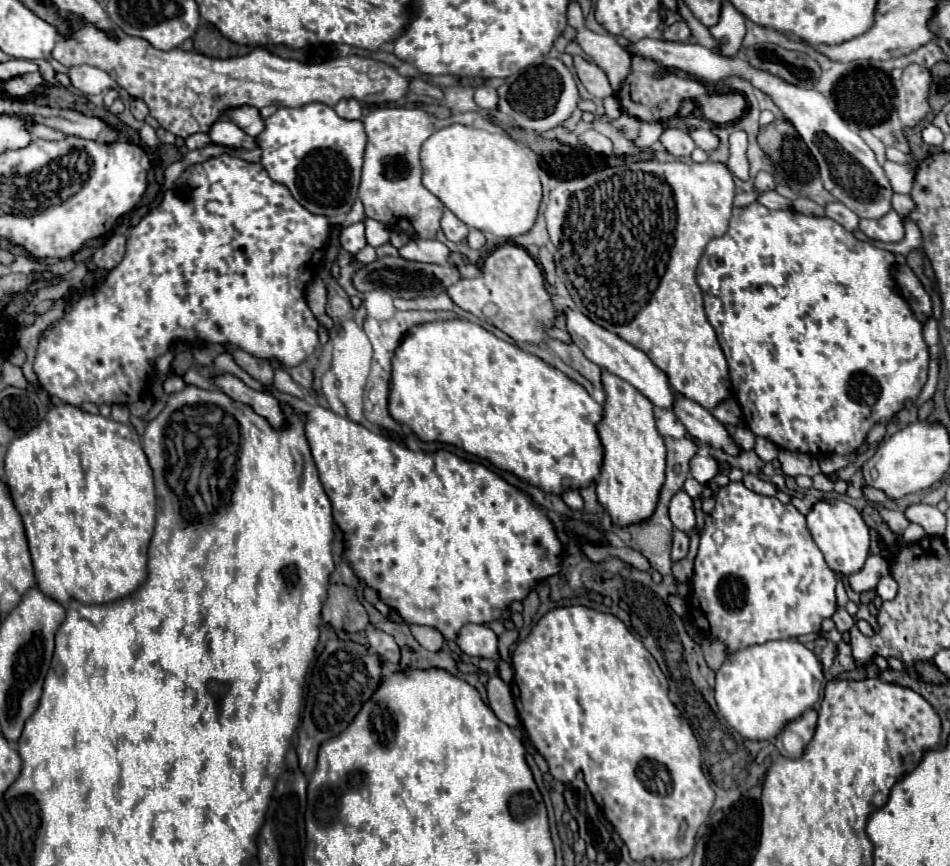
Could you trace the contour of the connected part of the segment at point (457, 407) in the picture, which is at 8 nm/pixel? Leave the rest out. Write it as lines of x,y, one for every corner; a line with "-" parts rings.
461,318
427,322
409,330
393,356
389,414
399,424
407,424
421,440
459,446
549,494
589,486
597,478
603,460
597,434
603,408
587,390
535,354
523,352
479,324

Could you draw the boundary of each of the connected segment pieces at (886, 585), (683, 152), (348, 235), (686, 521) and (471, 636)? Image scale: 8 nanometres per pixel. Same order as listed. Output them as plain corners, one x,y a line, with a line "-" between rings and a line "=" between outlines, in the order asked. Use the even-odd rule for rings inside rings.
883,576
877,584
877,594
881,600
891,600
895,598
897,594
897,586
895,586
895,580
891,576
=
665,128
661,134
661,144
667,148
669,154
677,156
677,158
687,158
691,156
691,152
695,150
695,142
691,140
691,136
683,130
675,130
675,128
=
355,222
341,232
341,246
347,252
359,252
367,244
365,240
365,222
=
679,490
673,496
673,500
669,504
669,516
671,516
673,526
681,532
689,534
695,528
695,506
685,490
=
467,624
457,636
457,644
469,656
499,660
497,652
497,634
483,624

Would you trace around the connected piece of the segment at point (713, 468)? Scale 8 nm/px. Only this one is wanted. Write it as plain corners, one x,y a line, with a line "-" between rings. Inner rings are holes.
695,454
691,458
691,476
699,482
699,484
707,484
709,480
713,480
717,474
717,462
711,456
699,456

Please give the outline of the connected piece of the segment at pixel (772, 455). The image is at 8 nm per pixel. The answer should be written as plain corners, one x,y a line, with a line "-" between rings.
757,438
755,452
757,452
757,456
759,456
763,462
771,462
771,460
777,458
779,448
777,448
773,442
769,442
767,438

